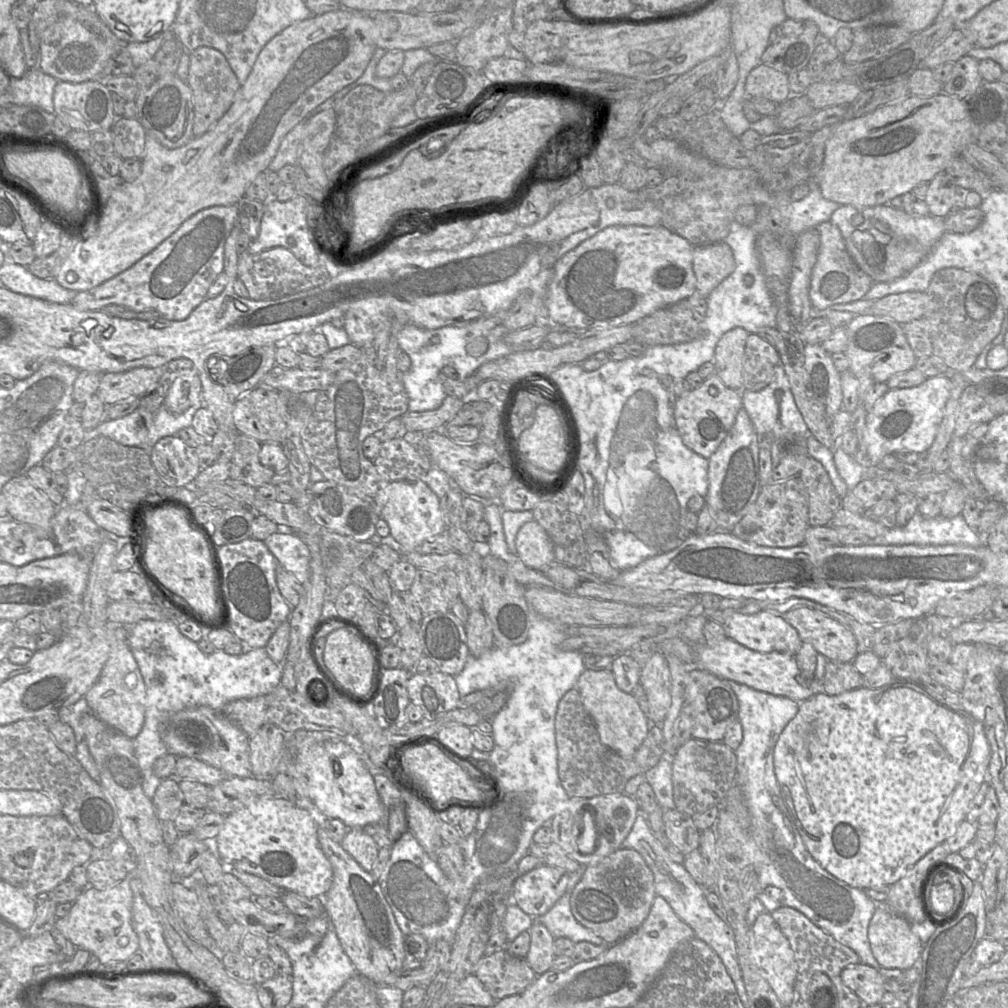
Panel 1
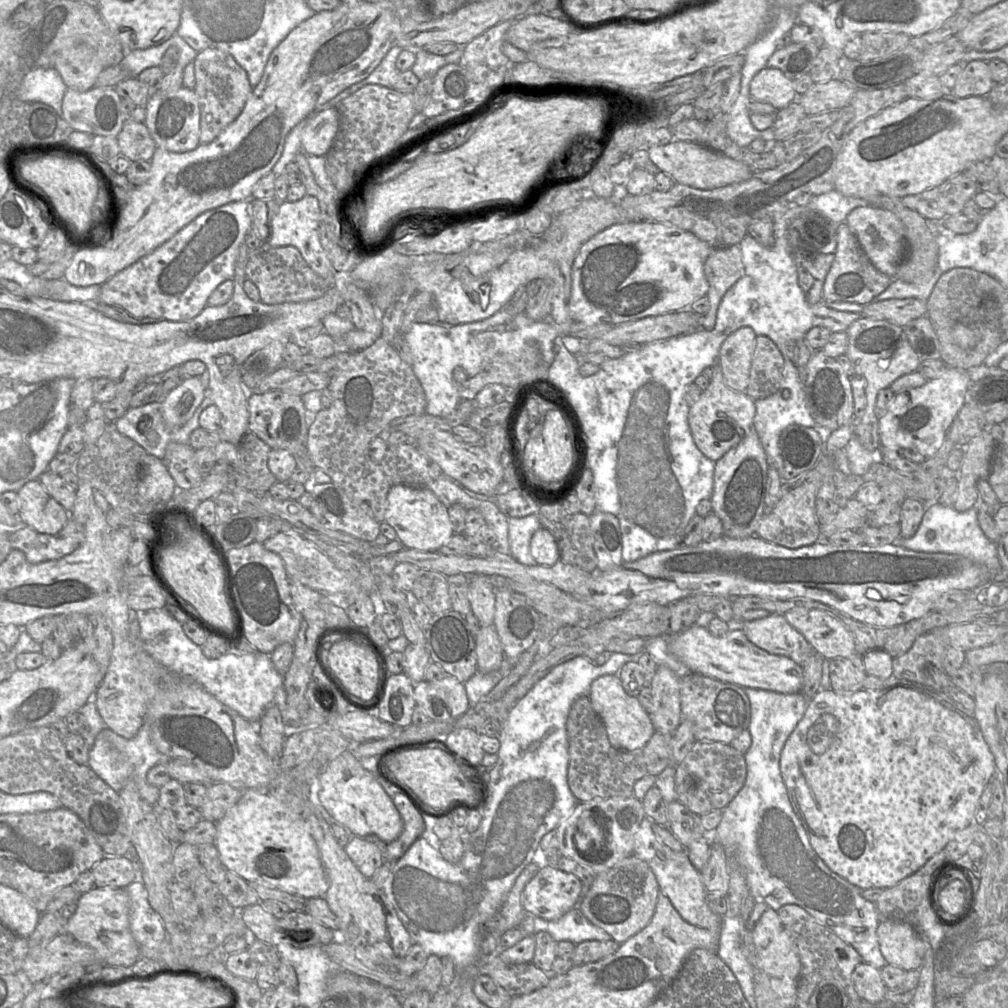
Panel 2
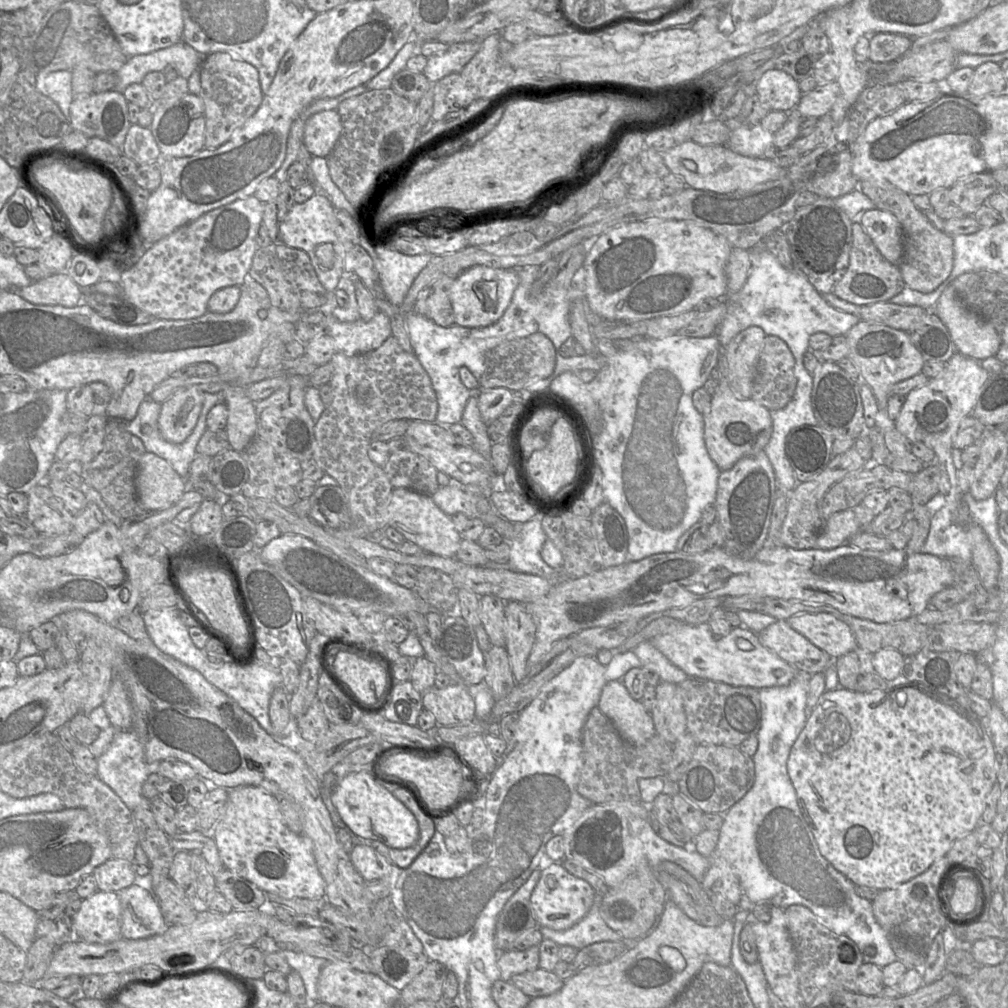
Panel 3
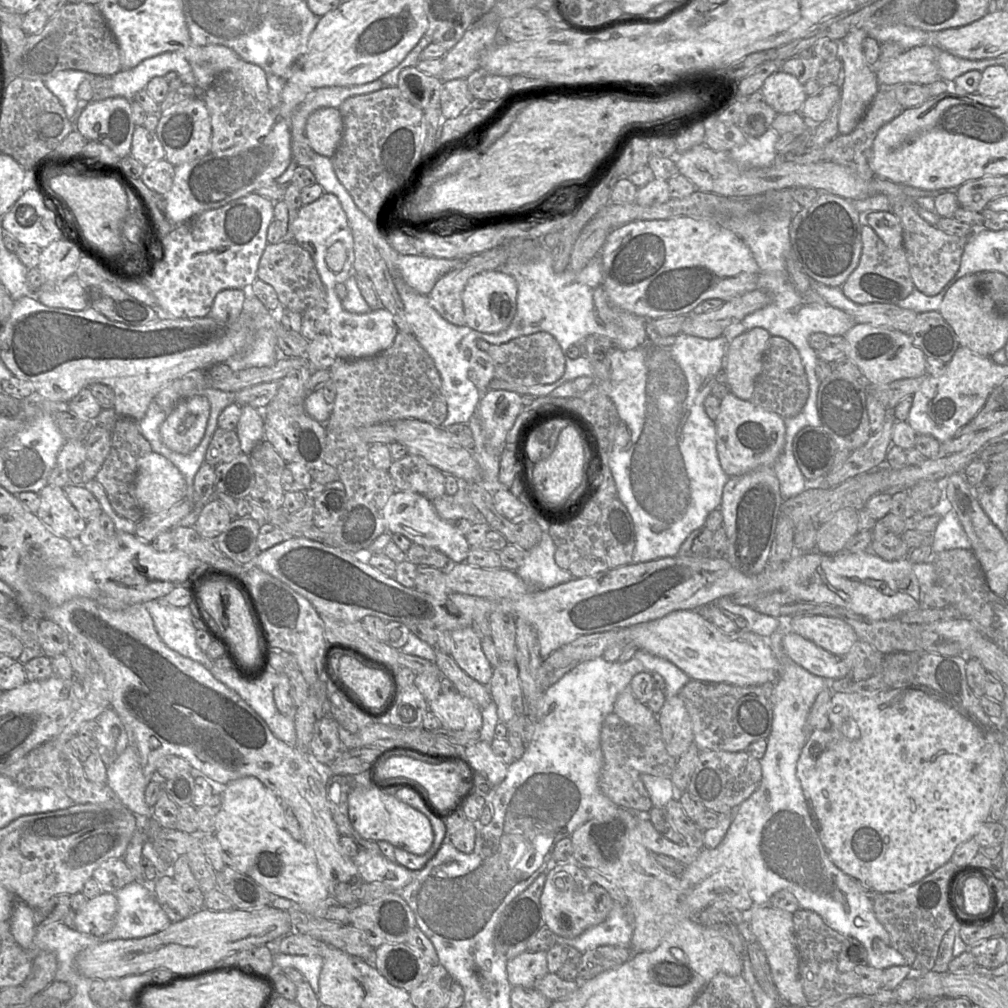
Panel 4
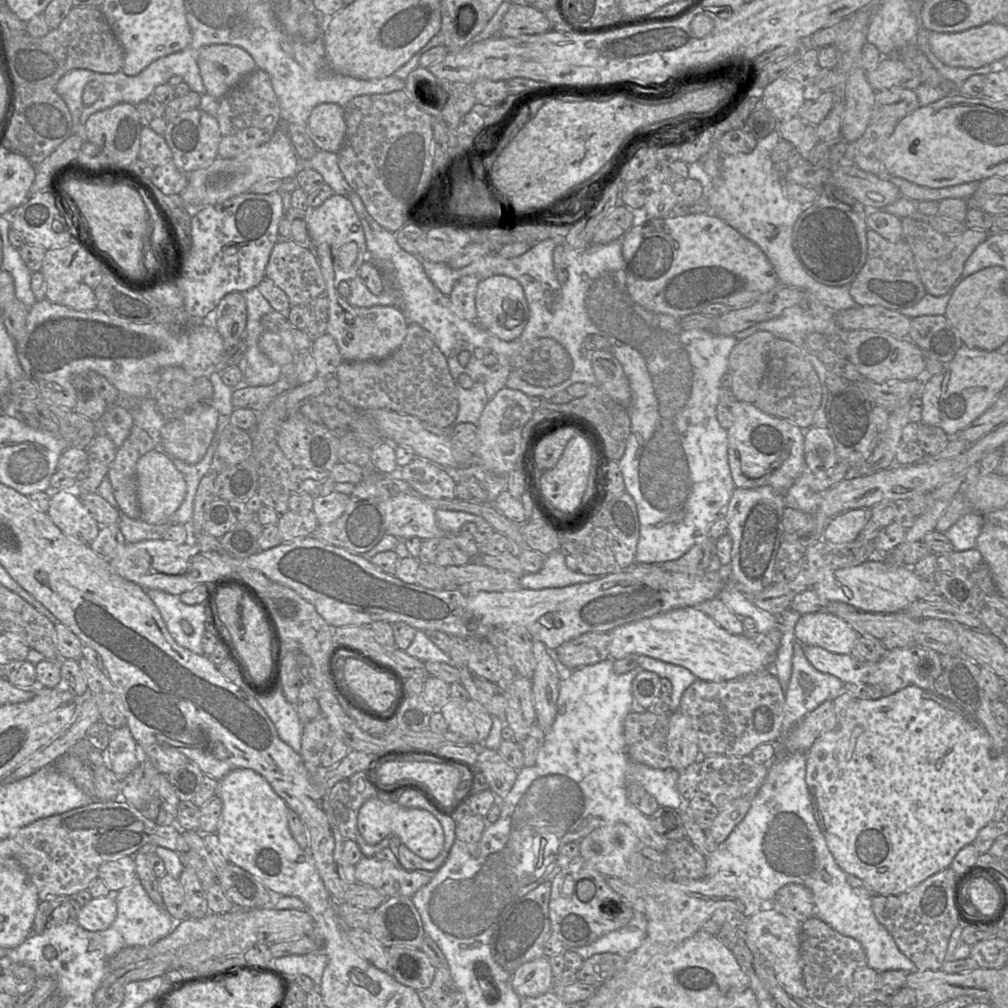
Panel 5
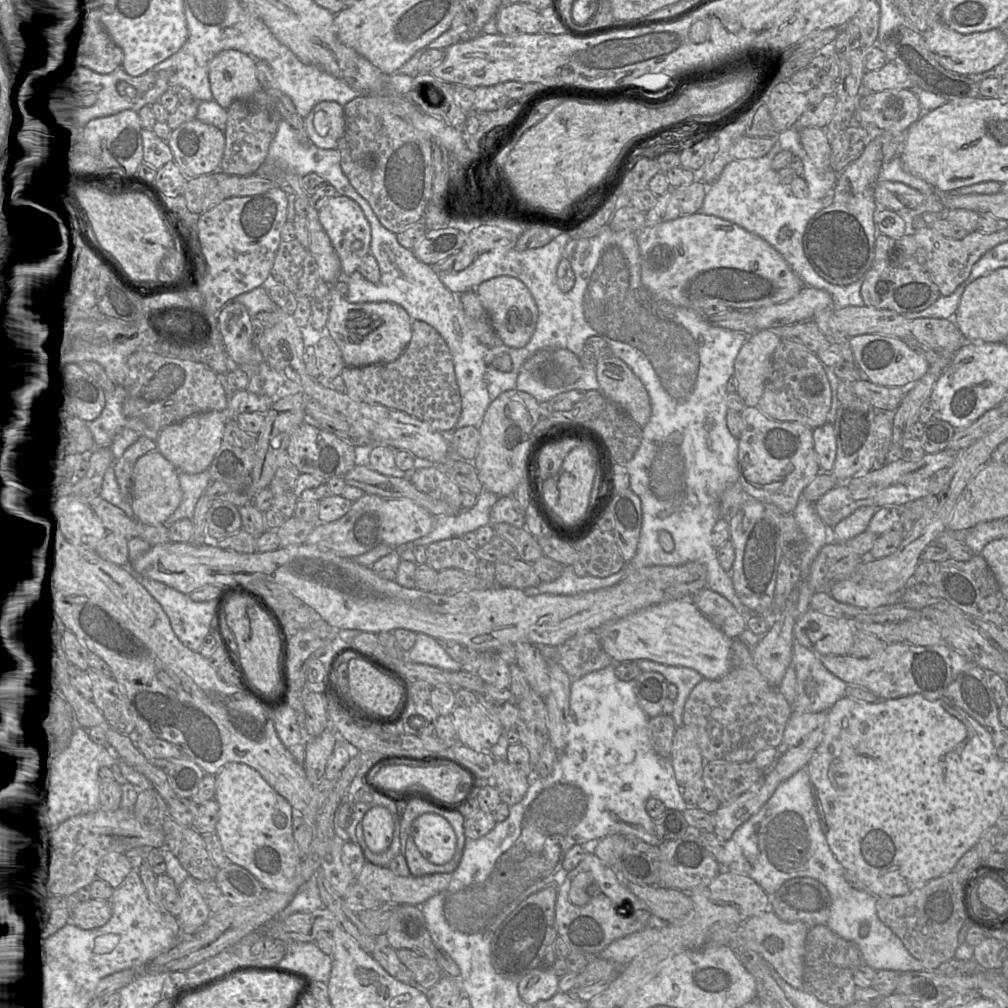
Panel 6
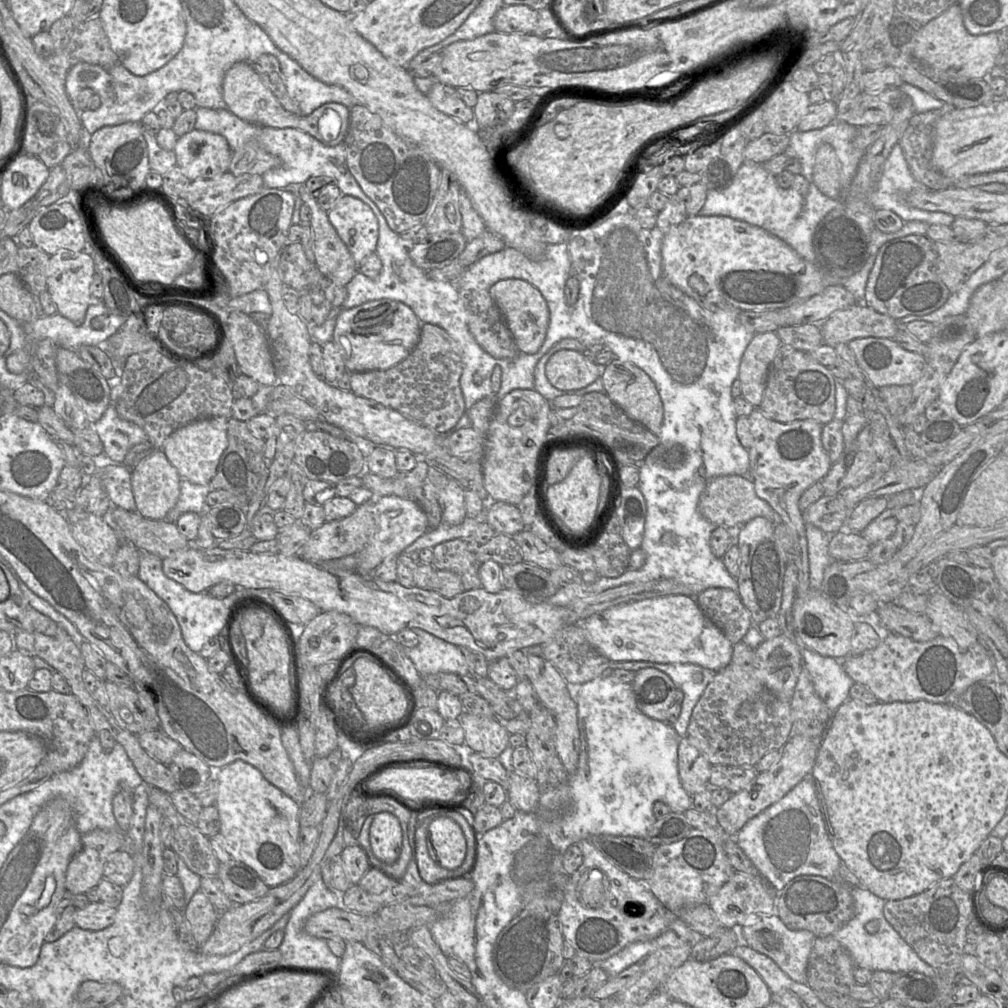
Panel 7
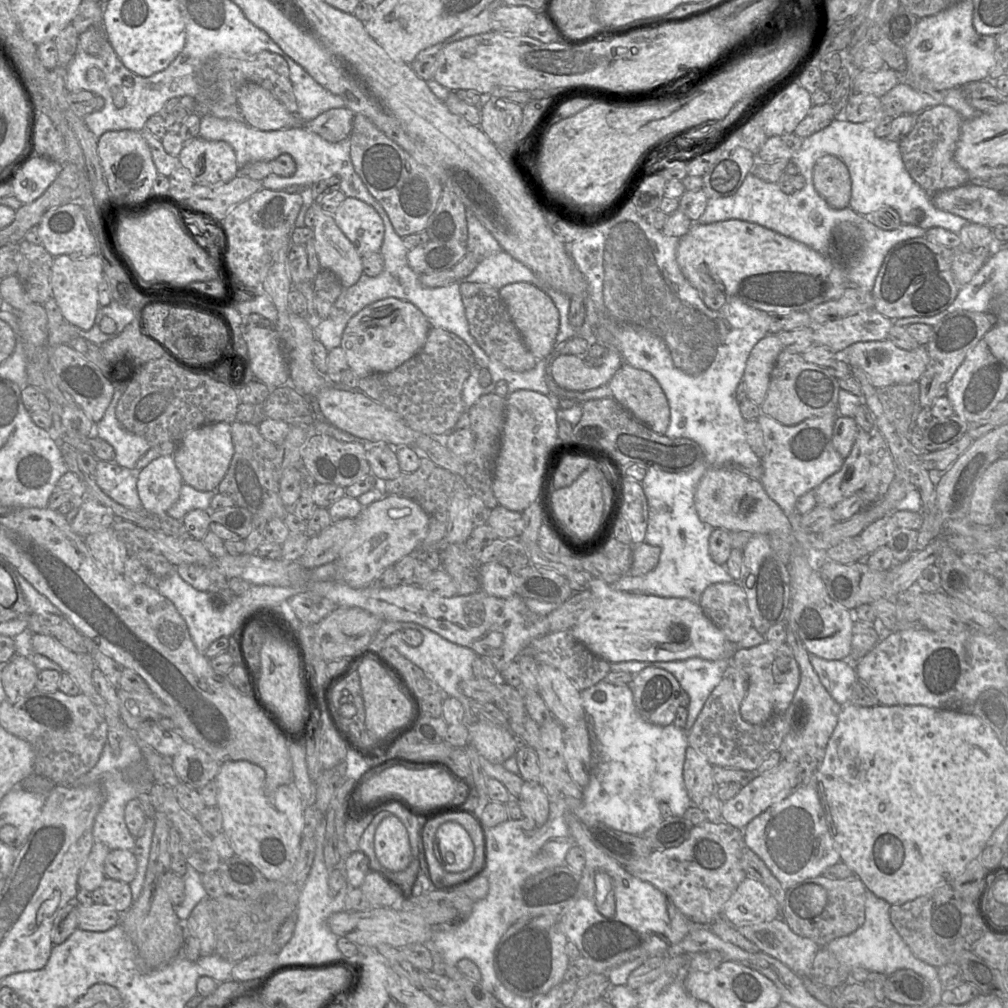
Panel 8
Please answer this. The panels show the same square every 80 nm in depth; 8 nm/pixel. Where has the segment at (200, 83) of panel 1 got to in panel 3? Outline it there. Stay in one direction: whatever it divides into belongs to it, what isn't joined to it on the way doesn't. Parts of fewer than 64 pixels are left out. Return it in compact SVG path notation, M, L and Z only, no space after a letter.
M225 52L203 56L199 68L202 99L205 110L205 148L216 149L226 143L233 132L242 127L260 107L264 93L261 89L259 72L251 64Z

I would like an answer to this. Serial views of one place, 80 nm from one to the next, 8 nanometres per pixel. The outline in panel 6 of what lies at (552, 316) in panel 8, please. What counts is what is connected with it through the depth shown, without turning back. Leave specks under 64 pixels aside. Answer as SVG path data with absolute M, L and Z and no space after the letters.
M498 276L482 282L475 290L502 343L514 348L526 346L535 331L538 319L536 302L526 285L511 276Z

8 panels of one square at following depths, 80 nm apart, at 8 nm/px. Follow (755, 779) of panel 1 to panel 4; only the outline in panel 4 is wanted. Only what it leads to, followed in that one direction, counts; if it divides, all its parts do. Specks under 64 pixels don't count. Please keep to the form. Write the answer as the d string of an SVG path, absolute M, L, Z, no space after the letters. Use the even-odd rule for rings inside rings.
M783 656L780 677L774 682L772 692L772 729L766 739L766 752L760 759L761 782L737 808L720 844L702 849L699 856L676 876L699 883L718 870L735 872L744 880L754 904L768 903L774 893L787 889L795 895L801 908L816 912L832 929L859 940L867 951L869 966L884 970L907 965L904 956L894 948L889 933L876 918L871 896L858 889L854 879L830 859L796 774L797 761L808 738L808 713L817 695L830 687L829 682ZM876 939L884 941L884 950L875 951L873 943Z

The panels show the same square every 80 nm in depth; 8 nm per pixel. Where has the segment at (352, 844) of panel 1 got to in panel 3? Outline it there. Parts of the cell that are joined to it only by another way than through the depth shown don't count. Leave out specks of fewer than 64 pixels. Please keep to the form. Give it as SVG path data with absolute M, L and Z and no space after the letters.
M355 845L349 856L366 882L388 876L393 868L393 863L389 859L367 845Z

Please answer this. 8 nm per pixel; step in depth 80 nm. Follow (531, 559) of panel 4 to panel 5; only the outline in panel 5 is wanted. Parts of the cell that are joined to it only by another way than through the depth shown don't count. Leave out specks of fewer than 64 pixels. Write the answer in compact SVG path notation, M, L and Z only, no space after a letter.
M560 549L545 557L542 569L537 573L524 573L519 580L519 588L540 590L562 588L579 583L589 583L605 575L585 575L571 571L565 562L565 553Z

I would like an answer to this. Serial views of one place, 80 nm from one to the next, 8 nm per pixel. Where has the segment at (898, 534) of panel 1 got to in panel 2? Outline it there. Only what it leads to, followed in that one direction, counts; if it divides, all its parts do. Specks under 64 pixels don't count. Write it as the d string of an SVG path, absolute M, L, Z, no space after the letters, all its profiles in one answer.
M931 503L925 509L917 532L910 538L900 538L894 545L920 552L960 555L985 566L992 572L994 578L999 578L998 576L1002 575L996 542L987 538L982 531L978 522L978 509L976 507L958 512L950 506Z

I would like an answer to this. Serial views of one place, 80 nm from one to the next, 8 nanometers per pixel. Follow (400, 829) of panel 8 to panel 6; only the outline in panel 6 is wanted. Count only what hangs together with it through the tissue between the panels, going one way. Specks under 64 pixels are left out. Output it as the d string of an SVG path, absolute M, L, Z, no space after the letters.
M374 806L369 809L361 820L365 843L374 853L386 851L394 834L394 817L383 806Z

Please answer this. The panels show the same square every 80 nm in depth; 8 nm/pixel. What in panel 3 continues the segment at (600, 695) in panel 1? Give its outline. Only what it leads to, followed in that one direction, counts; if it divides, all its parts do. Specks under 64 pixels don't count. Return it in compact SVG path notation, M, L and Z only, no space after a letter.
M621 680L605 684L597 707L613 722L619 734L631 744L643 745L656 734L651 714L640 700L630 696Z

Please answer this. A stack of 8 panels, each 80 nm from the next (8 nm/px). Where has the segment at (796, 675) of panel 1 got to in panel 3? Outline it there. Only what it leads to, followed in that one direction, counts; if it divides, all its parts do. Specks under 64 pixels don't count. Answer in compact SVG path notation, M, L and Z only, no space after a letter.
M708 622L686 624L670 633L656 636L651 641L688 677L708 679L736 687L762 689L786 686L796 674L793 666L763 646L758 635L745 627L733 628L727 636L718 637L711 632Z

